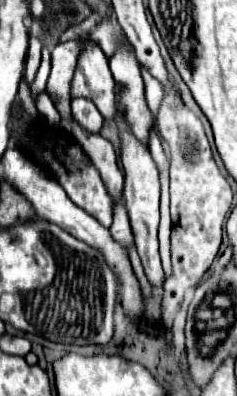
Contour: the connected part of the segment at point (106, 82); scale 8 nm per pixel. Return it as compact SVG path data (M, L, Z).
M80 34L76 40L82 48L70 82L70 98L90 98L104 118L114 118L114 78L108 68L108 58L98 44L88 38L88 34Z

